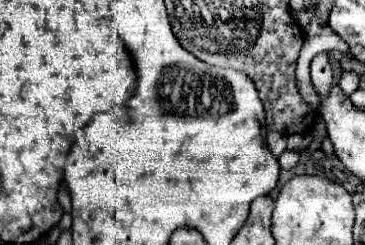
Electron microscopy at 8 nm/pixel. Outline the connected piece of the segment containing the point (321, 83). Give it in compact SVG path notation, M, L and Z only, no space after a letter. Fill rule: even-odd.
M319 53L311 61L311 79L315 89L319 91L321 97L327 95L329 87L333 85L333 71L331 71L331 61L327 53Z

